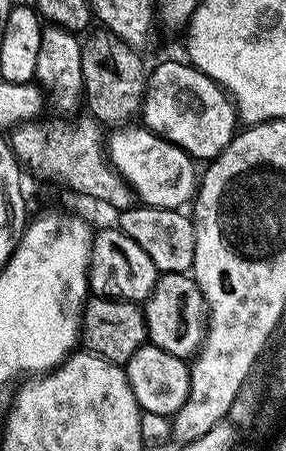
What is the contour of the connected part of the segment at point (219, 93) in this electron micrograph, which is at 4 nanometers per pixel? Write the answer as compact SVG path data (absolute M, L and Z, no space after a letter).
M167 59L146 76L141 123L154 135L168 139L196 161L216 159L237 134L237 112L231 96L190 62Z

